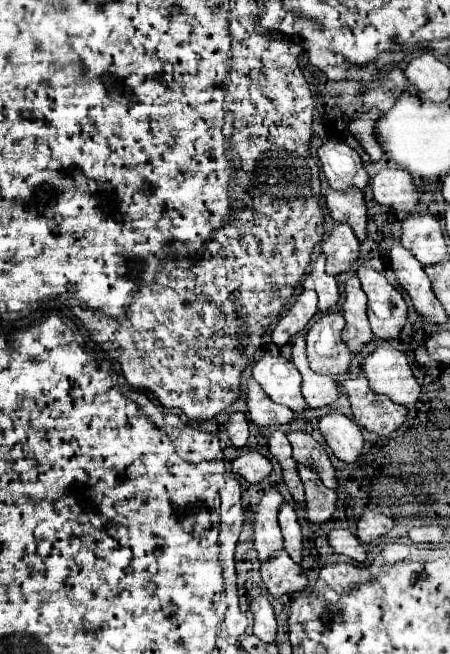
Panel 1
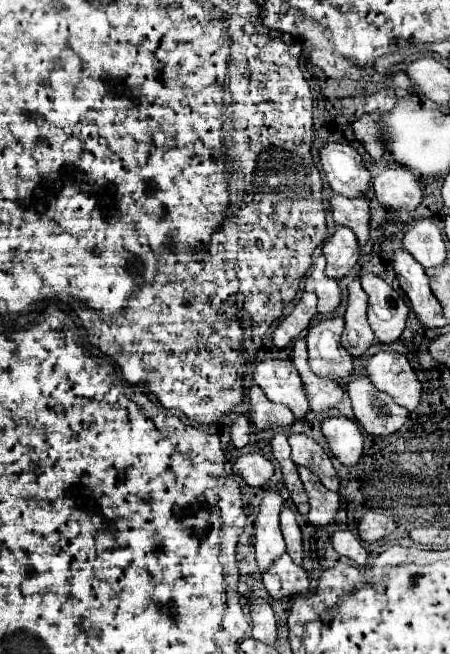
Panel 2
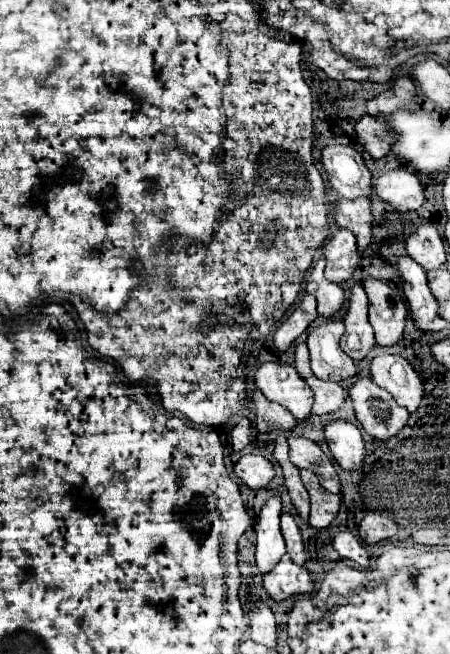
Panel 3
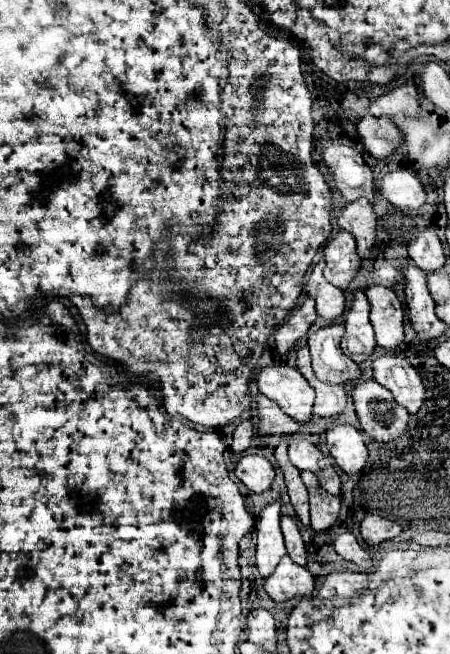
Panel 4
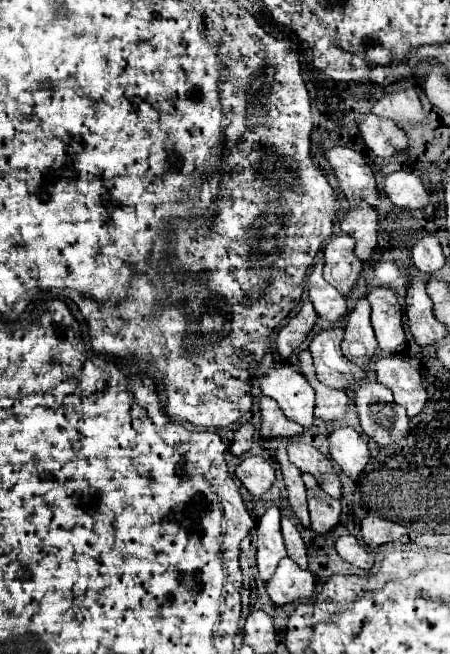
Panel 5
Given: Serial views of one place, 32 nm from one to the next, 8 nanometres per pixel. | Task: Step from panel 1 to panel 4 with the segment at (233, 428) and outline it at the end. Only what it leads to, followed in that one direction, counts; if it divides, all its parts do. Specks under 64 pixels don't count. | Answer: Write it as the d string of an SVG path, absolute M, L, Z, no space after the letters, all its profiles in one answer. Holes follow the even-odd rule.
M242 420L236 430L234 430L234 436L232 436L232 452L236 454L242 454L246 448L250 448L250 440L252 440L252 434L254 434L254 428L252 428L252 422L250 420Z

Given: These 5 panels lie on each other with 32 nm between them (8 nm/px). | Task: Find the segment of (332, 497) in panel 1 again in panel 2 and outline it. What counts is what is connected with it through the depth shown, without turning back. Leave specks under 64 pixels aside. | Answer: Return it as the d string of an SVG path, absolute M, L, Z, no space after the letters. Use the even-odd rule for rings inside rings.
M298 468L298 472L300 472L300 478L302 478L304 488L308 492L308 498L310 498L308 522L312 526L330 524L334 520L334 514L338 512L340 496L336 492L328 492L308 468Z

